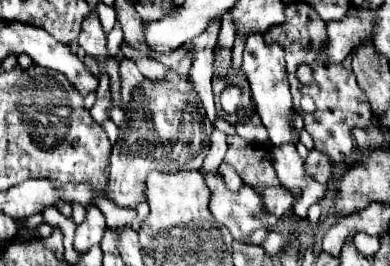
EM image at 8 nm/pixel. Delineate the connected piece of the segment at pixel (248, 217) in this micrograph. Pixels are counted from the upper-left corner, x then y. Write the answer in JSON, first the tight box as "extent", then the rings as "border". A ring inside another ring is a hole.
{"extent":[202,170,262,242],"border":[[[220,170],[202,172],[202,174],[212,192],[210,210],[216,222],[226,226],[234,240],[246,242],[246,238],[256,228],[260,228],[258,214],[262,214],[262,198],[258,198],[258,192],[254,192],[248,184],[242,184],[238,192],[232,192],[226,186]]]}

